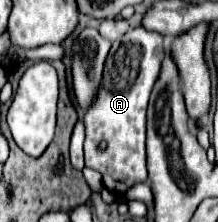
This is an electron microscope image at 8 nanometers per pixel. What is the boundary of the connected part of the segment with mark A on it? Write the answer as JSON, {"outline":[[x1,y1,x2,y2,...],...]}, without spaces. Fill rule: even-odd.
{"outline":[[143,27,129,29,125,37,113,43,109,57,105,61,105,73,103,73,103,85,99,93,99,101,95,101,89,111,83,115,85,123,85,167,97,169,103,175,103,185,113,191,113,195,121,197,125,189,139,181,147,181,147,169,145,169,145,113,147,113,147,101,151,95,153,81,157,79,161,57,163,57,163,35,155,31,147,31],[101,141,107,141,107,149,101,149]]}

